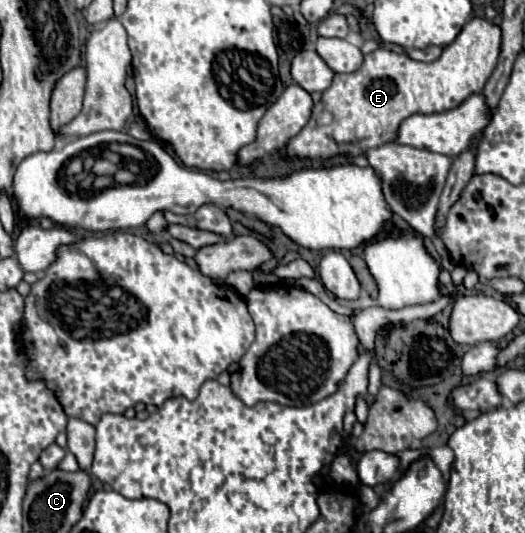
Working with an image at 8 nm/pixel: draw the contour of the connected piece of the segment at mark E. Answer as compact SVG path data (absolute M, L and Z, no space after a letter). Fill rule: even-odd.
M472 18L462 28L462 34L458 34L458 38L450 46L446 46L442 56L434 62L418 62L418 60L408 58L406 54L396 54L396 52L378 48L364 56L364 64L360 66L358 72L334 76L332 86L326 92L322 92L322 100L320 100L320 104L316 104L308 124L302 128L302 132L298 136L294 136L290 140L290 144L286 146L286 152L290 156L314 158L314 160L322 158L324 160L324 158L330 158L330 156L342 154L342 152L362 154L362 150L392 142L394 134L404 118L412 116L416 112L420 112L420 114L444 112L444 110L450 110L450 108L456 108L458 104L462 104L470 94L482 92L486 80L492 76L492 72L498 64L500 48L502 48L502 30L500 30L500 26L496 26L494 22L490 22L486 18ZM324 110L332 116L330 124L326 124L326 126L324 126Z

